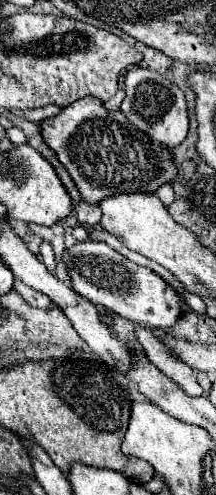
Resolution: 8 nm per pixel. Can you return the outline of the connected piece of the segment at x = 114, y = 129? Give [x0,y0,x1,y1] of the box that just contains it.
[40,97,176,203]

